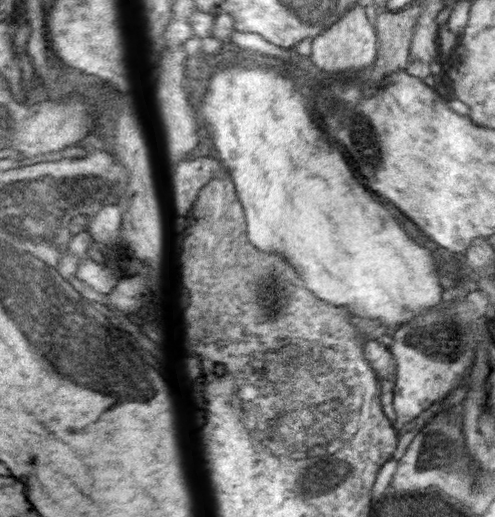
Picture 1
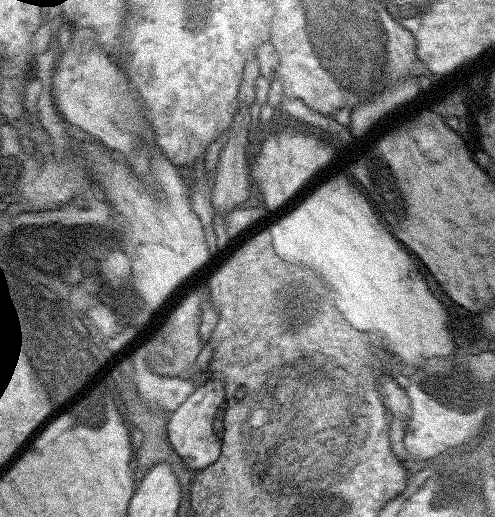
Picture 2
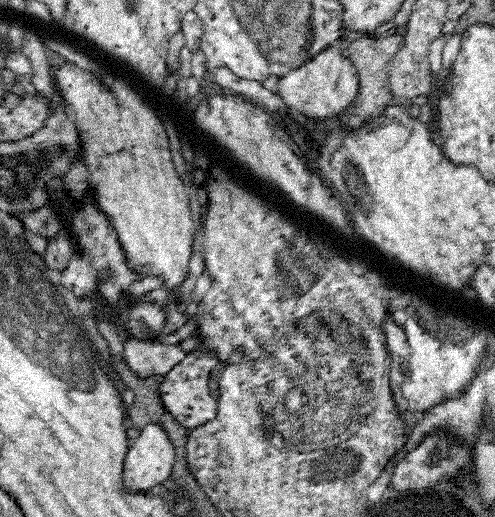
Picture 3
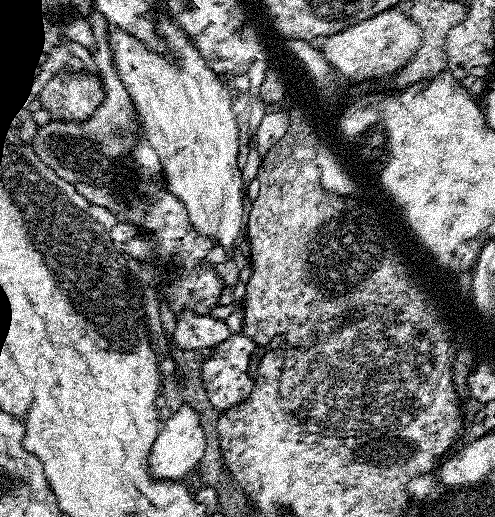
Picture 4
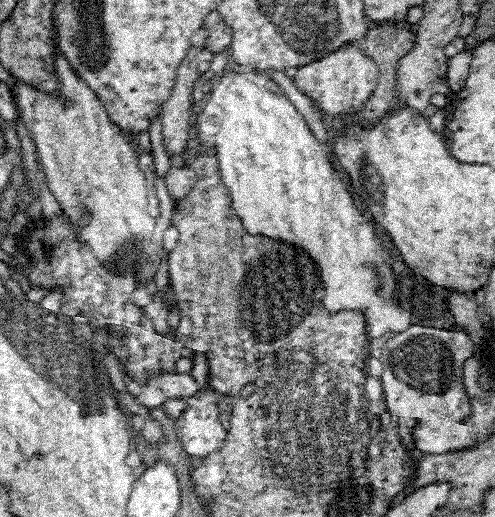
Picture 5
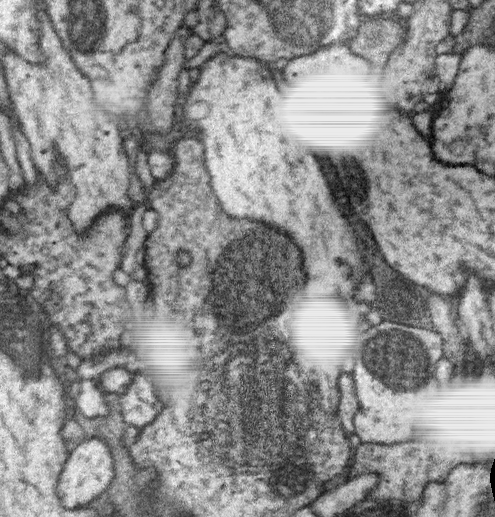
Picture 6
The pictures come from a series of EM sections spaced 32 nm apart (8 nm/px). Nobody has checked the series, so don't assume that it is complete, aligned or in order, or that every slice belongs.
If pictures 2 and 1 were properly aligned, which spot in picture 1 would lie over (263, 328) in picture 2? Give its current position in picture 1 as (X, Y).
(236, 317)

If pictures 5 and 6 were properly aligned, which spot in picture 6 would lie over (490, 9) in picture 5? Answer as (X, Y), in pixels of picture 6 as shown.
(483, 10)

